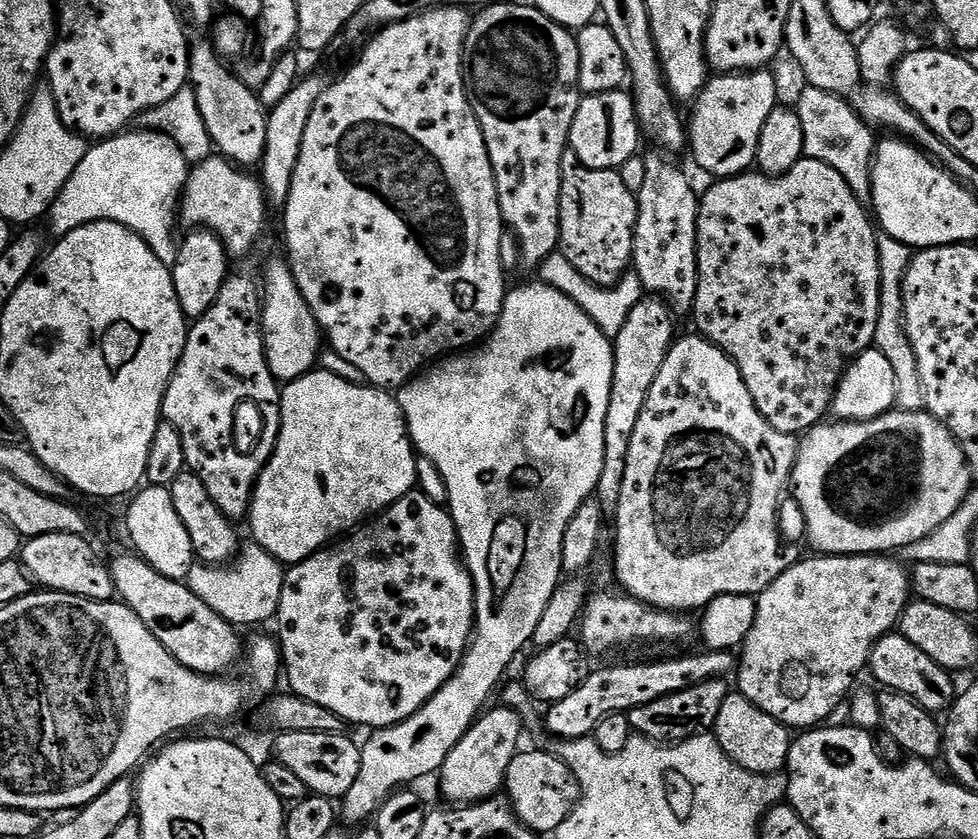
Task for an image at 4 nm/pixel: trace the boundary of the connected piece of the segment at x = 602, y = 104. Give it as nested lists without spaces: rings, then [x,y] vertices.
[[[624,90],[584,96],[578,106],[578,114],[574,114],[568,135],[570,150],[581,164],[598,170],[620,169],[622,162],[641,151],[640,140],[642,133],[640,121],[636,119],[636,108],[632,104],[631,95]]]

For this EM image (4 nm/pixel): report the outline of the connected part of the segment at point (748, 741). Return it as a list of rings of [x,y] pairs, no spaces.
[[[739,690],[729,691],[726,702],[722,702],[722,710],[718,710],[714,735],[717,742],[722,746],[724,753],[734,763],[754,774],[774,776],[783,773],[787,769],[788,755],[792,749],[794,739],[793,733],[782,722],[778,722],[773,716],[766,714],[766,710],[758,710],[758,706],[754,706],[754,702],[750,702],[750,698],[743,696]]]

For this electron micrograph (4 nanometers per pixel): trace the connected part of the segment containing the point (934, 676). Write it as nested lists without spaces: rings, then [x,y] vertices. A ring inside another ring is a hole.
[[[889,634],[877,641],[872,647],[872,653],[868,658],[867,671],[881,685],[881,689],[889,692],[900,692],[909,696],[918,706],[933,714],[943,713],[951,709],[957,695],[958,687],[954,681],[953,673],[948,669],[938,666],[930,654],[922,654],[914,642],[907,640],[899,634]],[[944,708],[944,709],[943,709]]]

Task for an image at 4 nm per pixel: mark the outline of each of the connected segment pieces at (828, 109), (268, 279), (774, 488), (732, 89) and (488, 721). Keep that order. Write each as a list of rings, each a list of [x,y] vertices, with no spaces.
[[[805,87],[800,101],[794,104],[794,111],[800,115],[804,135],[804,156],[809,160],[826,162],[834,166],[850,186],[850,190],[861,202],[872,199],[872,157],[877,141],[872,140],[873,129],[852,108],[845,99],[834,93]]]
[[[283,259],[272,260],[262,276],[262,311],[260,322],[264,333],[264,353],[277,382],[297,380],[313,371],[321,359],[322,333],[320,323],[314,318],[298,282],[294,282],[292,269]]]
[[[691,335],[681,340],[679,337],[673,343],[672,349],[666,354],[666,362],[662,362],[662,370],[658,370],[658,378],[654,378],[654,386],[650,386],[650,394],[646,394],[646,406],[642,406],[642,414],[638,414],[638,426],[634,426],[634,438],[630,438],[626,474],[622,478],[622,494],[614,513],[617,582],[632,595],[629,597],[633,601],[646,604],[649,608],[659,608],[661,612],[681,614],[692,614],[695,608],[703,610],[711,600],[726,594],[755,598],[798,559],[798,553],[790,545],[784,544],[780,537],[780,495],[786,492],[792,479],[792,468],[796,465],[797,437],[782,434],[782,430],[774,430],[774,426],[770,426],[770,422],[758,414],[754,398],[750,398],[750,390],[746,390],[746,382],[742,382],[738,366],[734,366],[732,359],[722,349],[714,346],[714,342],[705,336]]]
[[[768,70],[716,74],[704,85],[687,121],[688,144],[696,164],[712,178],[739,176],[756,163],[756,151],[766,118],[778,106],[776,80]]]
[[[491,708],[476,717],[472,729],[461,738],[458,746],[454,746],[454,750],[450,750],[446,762],[440,767],[440,792],[448,799],[445,801],[449,805],[479,804],[482,800],[493,799],[499,793],[496,791],[505,787],[510,762],[521,747],[522,725],[513,708]]]

